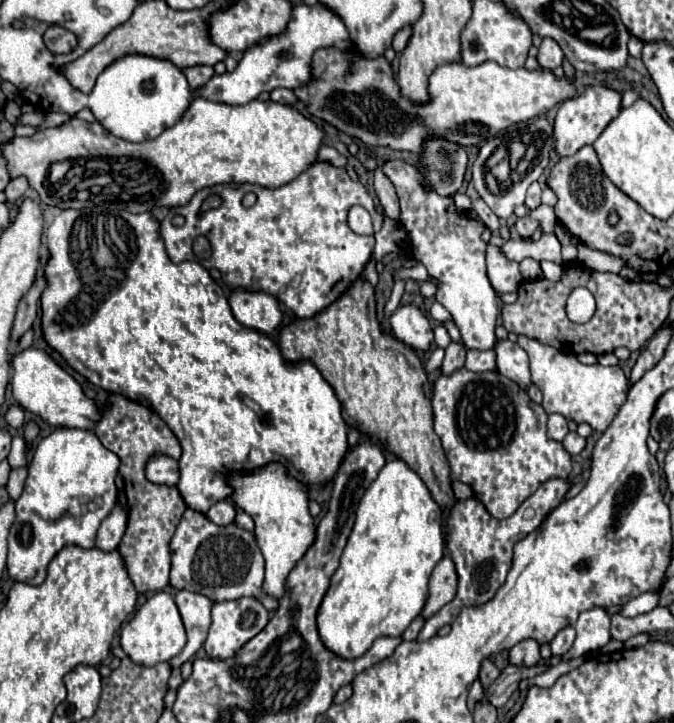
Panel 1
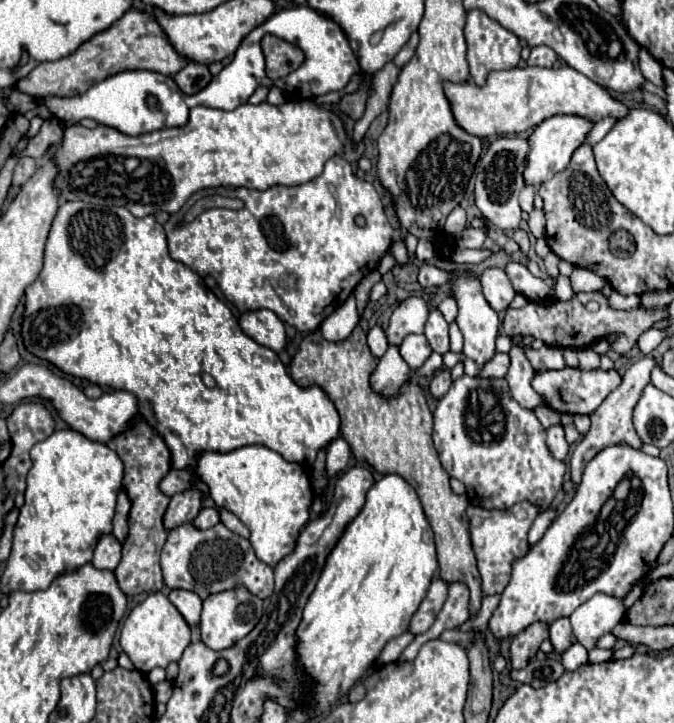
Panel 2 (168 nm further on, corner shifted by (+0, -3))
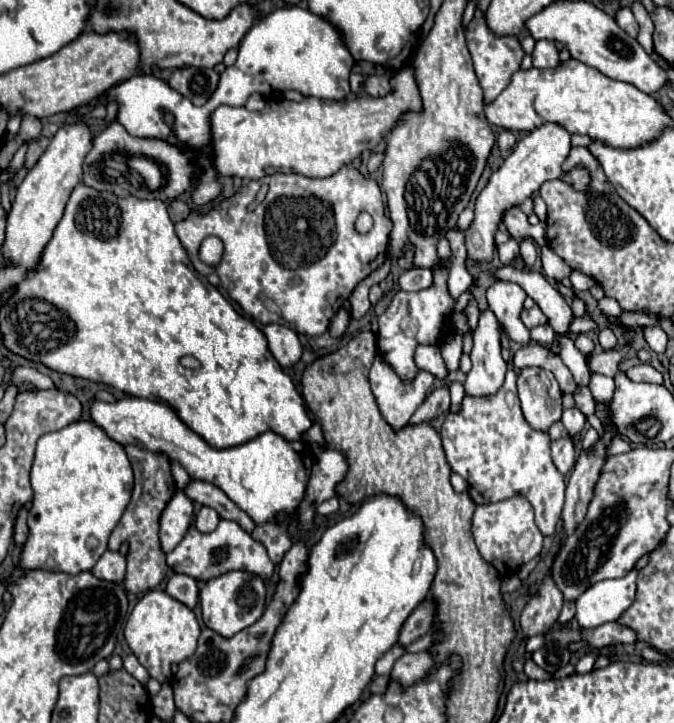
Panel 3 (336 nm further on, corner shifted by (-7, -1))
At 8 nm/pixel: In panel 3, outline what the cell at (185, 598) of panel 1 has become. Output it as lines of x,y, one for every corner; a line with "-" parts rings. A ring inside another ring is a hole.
174,574
170,580
168,580
168,586
166,586
166,592
176,598
178,602
186,604
188,608
196,608
198,604
198,596
200,596
200,588
198,588
198,582
190,576
184,576
184,574

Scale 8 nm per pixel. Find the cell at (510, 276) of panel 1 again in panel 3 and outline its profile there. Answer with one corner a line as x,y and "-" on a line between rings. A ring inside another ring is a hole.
496,280
488,288
486,298
490,310
506,328
510,340
518,344
530,344
532,342
530,330
520,322
520,312
522,312
522,302
526,300
526,292
518,284

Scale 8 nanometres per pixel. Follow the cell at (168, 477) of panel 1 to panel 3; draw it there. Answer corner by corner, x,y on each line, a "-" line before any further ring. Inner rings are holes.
192,478
192,480
186,484
184,494
186,494
190,500
198,502
198,504
204,504
204,506
214,508
214,510
220,514
220,518
236,522
244,532
250,534
250,532
254,530
252,518
250,518
246,512
242,512
242,510
240,510
220,488
216,488
214,484

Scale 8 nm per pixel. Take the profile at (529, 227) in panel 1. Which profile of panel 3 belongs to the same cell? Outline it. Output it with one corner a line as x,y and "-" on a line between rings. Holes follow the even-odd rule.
524,238
524,240
520,242
520,256
522,256
522,260
524,260
524,264
526,264
528,268
536,262
538,250
536,250
536,242
534,242
532,238

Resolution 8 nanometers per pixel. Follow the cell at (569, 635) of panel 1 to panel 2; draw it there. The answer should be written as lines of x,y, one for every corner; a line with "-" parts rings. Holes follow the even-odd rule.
557,618
557,620
549,626
549,632
551,632
549,640
551,640
555,652
563,654
563,652
571,646
571,634
573,634
573,630
571,630
569,620
567,620
567,618

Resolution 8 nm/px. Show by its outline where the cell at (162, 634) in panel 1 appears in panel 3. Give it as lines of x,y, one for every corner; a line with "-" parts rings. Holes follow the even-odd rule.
150,590
128,616
124,636
130,650
136,654
140,664
150,672
150,676
166,684
172,680
170,666
194,654
200,636
200,626
196,622
194,612
188,606
176,602
172,596
168,596
162,590

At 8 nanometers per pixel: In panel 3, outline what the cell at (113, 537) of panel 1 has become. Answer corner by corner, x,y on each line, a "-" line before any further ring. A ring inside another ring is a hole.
106,550
100,556
100,560
96,562
96,566
92,568
92,574
102,578
102,580
120,584
124,580
124,574
126,574
126,558
120,552

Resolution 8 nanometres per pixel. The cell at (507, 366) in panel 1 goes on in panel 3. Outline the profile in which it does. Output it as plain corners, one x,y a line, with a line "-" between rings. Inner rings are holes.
522,368
518,372
518,396
528,424
548,430
562,416
562,390
552,372

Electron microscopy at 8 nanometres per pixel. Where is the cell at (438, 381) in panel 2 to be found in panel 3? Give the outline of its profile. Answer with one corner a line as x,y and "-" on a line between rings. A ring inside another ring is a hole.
440,384
426,396
426,400
420,404
420,408
410,418
410,424
430,422
442,412
448,412
448,408
450,408
450,388
448,384

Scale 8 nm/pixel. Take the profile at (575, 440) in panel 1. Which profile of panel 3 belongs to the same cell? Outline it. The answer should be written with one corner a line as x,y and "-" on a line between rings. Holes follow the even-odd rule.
570,408
570,410
564,410
564,414
562,414
562,422
564,422
568,434
570,434
570,436
576,436
576,434
584,432
586,416
584,416
578,408

